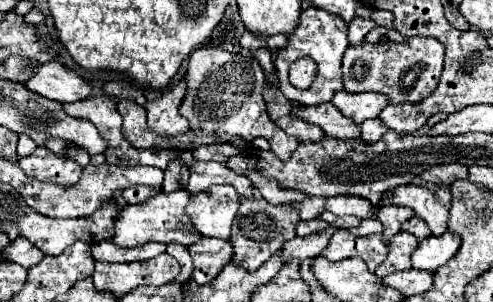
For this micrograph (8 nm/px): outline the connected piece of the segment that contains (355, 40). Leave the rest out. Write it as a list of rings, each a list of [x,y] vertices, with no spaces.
[[[357,16],[357,20],[353,20],[353,24],[349,24],[349,44],[351,46],[365,44],[365,36],[359,36],[359,26],[363,26],[363,24],[369,24],[369,22],[365,22],[359,16]]]

